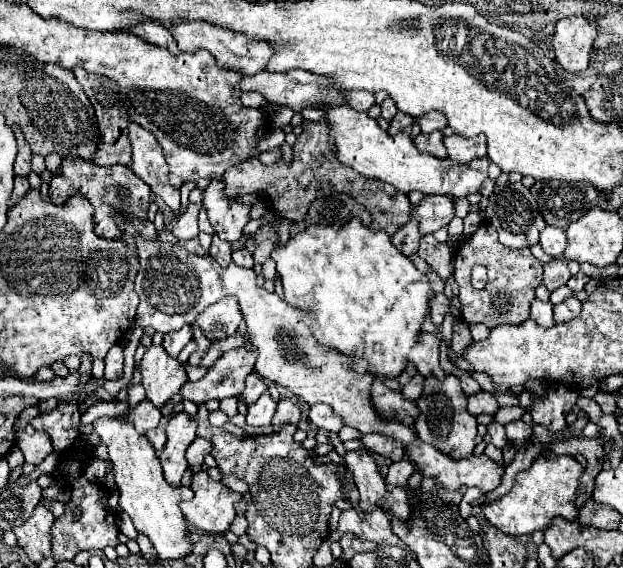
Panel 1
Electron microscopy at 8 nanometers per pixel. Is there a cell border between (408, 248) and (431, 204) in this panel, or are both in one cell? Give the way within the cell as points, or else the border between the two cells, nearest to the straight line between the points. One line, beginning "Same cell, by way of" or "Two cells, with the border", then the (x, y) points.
Two cells, with the border (417, 219), (418, 229), (420, 230), (421, 236)

